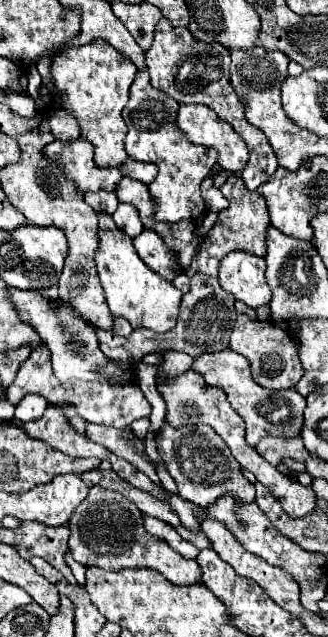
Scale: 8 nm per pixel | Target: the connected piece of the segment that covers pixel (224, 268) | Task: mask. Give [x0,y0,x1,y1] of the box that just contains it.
[219,251,271,309]

